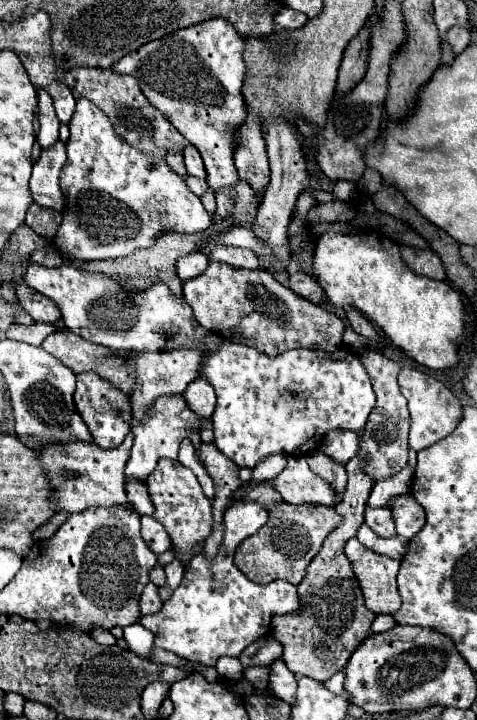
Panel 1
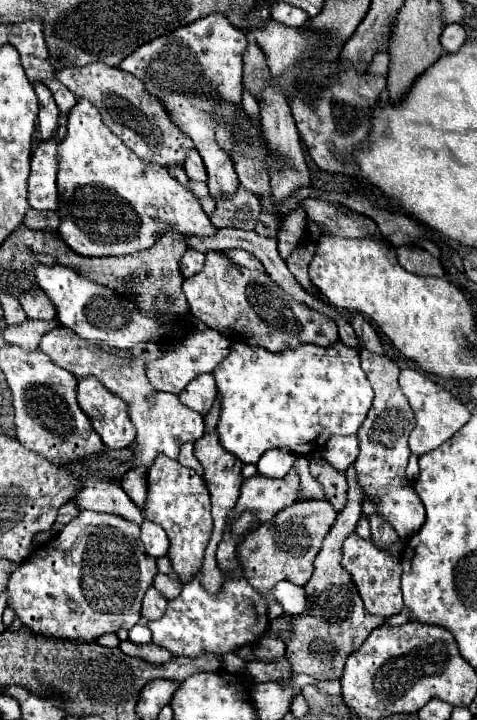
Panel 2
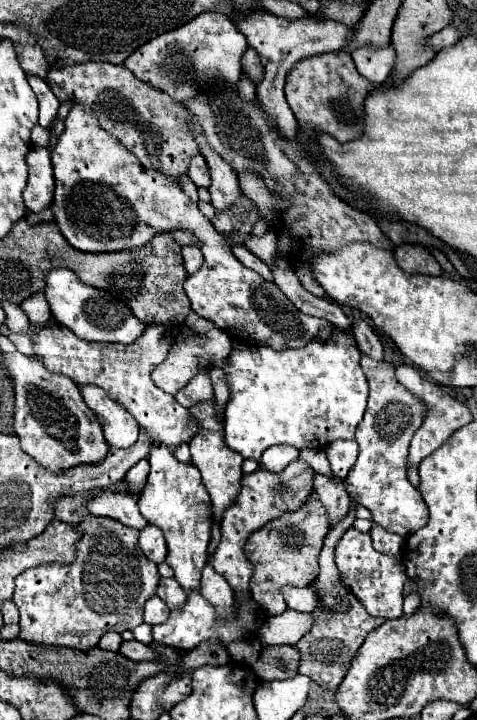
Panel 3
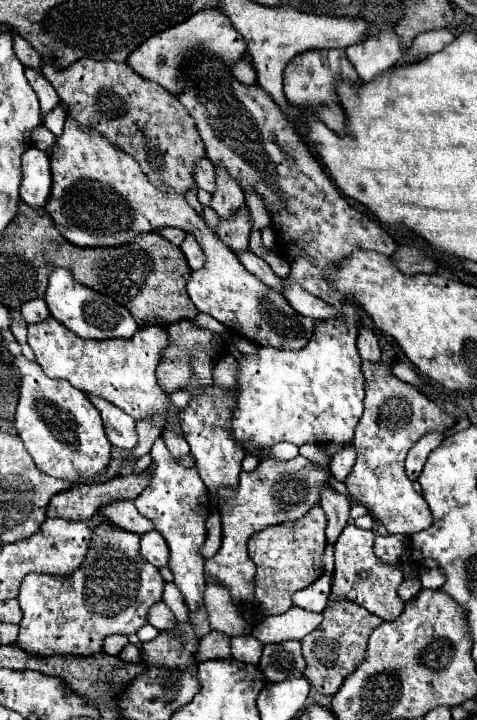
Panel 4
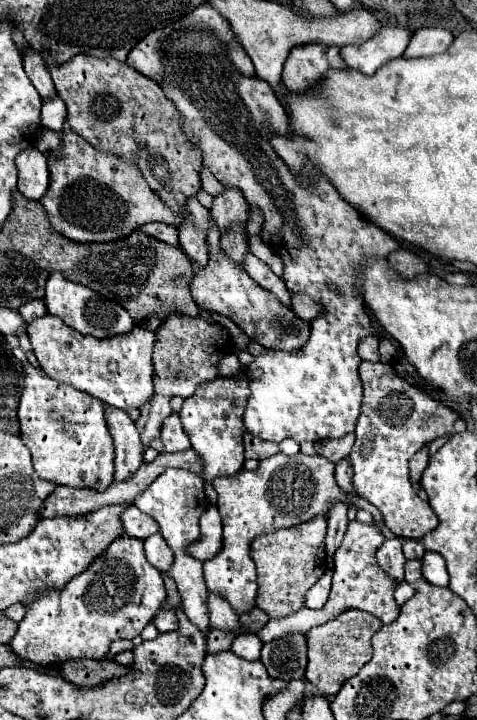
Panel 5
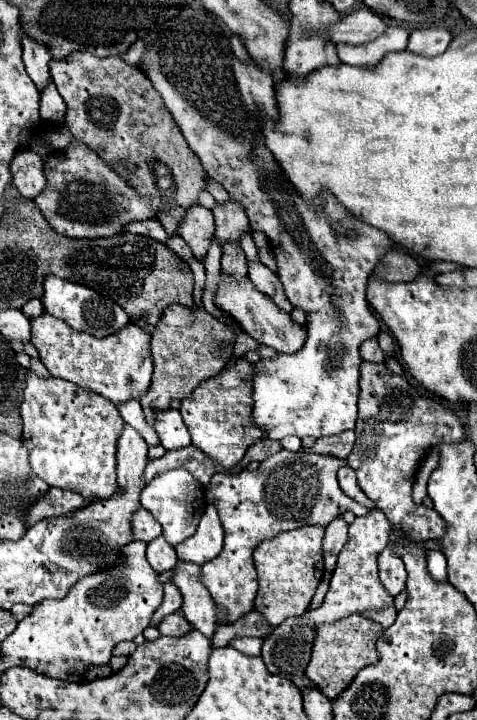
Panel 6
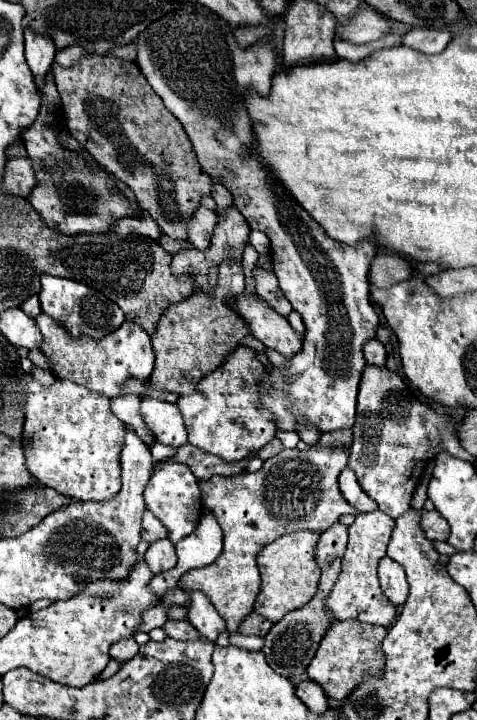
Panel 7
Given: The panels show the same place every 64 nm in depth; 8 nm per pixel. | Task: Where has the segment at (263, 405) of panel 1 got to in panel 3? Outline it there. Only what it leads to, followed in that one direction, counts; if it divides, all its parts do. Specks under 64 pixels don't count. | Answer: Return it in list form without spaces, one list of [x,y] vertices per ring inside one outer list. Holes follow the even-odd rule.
[[[334,328],[334,334],[328,342],[308,342],[306,346],[302,348],[296,348],[296,350],[282,350],[282,352],[276,352],[268,346],[250,346],[246,350],[232,350],[226,366],[224,366],[224,374],[226,374],[226,384],[228,384],[228,390],[230,390],[230,400],[226,404],[226,412],[224,412],[224,440],[226,440],[226,446],[234,452],[238,452],[242,458],[250,458],[250,460],[260,460],[262,452],[270,446],[276,446],[276,444],[290,444],[298,450],[306,450],[306,448],[312,448],[312,450],[322,450],[326,448],[332,440],[338,440],[338,438],[344,438],[344,440],[350,440],[354,438],[354,432],[356,432],[356,426],[358,422],[362,420],[364,412],[366,412],[366,404],[368,404],[368,382],[366,382],[366,376],[360,368],[360,350],[354,342],[354,336],[352,332],[340,332],[338,328]]]

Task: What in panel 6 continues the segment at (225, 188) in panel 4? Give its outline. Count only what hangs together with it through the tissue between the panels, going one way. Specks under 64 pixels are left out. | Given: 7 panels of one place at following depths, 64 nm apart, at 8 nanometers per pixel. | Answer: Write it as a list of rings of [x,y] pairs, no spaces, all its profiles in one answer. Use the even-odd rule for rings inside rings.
[[[230,198],[226,202],[218,202],[212,208],[214,220],[216,220],[216,238],[220,242],[224,240],[240,240],[240,236],[250,228],[248,216],[238,200]]]

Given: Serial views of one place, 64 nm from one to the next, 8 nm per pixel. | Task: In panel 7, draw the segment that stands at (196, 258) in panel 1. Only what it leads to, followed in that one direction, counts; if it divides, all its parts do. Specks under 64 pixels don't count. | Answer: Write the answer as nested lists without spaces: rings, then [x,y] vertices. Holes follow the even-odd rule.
[[[198,206],[192,218],[188,220],[188,242],[196,250],[206,250],[210,246],[212,230],[216,226],[216,212],[208,210],[204,206]]]

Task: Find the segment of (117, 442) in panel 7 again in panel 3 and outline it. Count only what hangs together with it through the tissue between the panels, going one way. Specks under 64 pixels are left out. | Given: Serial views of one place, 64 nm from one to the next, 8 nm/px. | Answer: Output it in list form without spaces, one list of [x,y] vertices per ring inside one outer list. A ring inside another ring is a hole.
[[[20,352],[4,354],[2,364],[14,382],[14,432],[20,438],[24,452],[32,454],[36,462],[54,472],[78,464],[96,464],[108,454],[110,446],[102,436],[100,422],[96,422],[96,416],[84,404],[78,386],[68,376],[50,372],[38,356],[24,356]]]

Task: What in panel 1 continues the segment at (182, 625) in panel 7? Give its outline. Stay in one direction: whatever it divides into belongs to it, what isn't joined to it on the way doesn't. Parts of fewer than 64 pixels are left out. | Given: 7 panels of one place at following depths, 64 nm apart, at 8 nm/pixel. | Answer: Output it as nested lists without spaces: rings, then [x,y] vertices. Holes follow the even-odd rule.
[[[148,582],[142,596],[140,596],[140,612],[142,614],[154,614],[162,608],[162,602],[158,598],[158,586]]]

